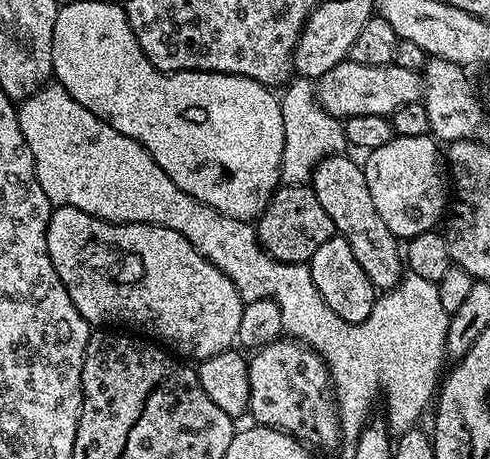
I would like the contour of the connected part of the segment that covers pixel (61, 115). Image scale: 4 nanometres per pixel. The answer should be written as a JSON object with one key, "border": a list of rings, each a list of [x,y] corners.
{"border":[[[46,85],[36,91],[19,104],[16,116],[22,137],[26,137],[26,145],[34,157],[38,185],[42,185],[42,193],[46,193],[53,205],[82,209],[82,213],[96,215],[106,223],[153,223],[174,229],[174,233],[182,233],[182,237],[186,237],[186,241],[190,241],[190,245],[194,245],[206,261],[210,261],[219,271],[226,273],[230,281],[234,281],[234,289],[238,289],[245,303],[259,299],[278,301],[278,309],[282,309],[284,335],[295,339],[297,343],[303,343],[311,351],[317,351],[328,366],[336,397],[336,412],[340,418],[340,434],[345,440],[355,441],[362,433],[373,414],[372,402],[379,397],[380,391],[388,406],[386,422],[389,432],[408,431],[421,422],[424,410],[427,407],[429,410],[437,394],[438,380],[442,375],[440,365],[446,361],[444,346],[449,315],[446,309],[442,309],[438,285],[434,281],[425,281],[411,273],[405,274],[399,285],[377,298],[366,321],[342,321],[342,317],[338,317],[338,313],[334,313],[334,309],[322,301],[322,293],[318,293],[318,285],[314,285],[314,277],[307,265],[283,263],[270,257],[264,251],[264,246],[257,241],[255,226],[249,220],[226,217],[210,205],[190,197],[190,193],[182,193],[182,189],[178,189],[178,185],[166,177],[164,170],[153,161],[139,141],[118,133],[118,129],[106,121],[94,117],[94,113],[78,105],[78,101],[74,101],[74,97],[70,97],[64,87]]]}

